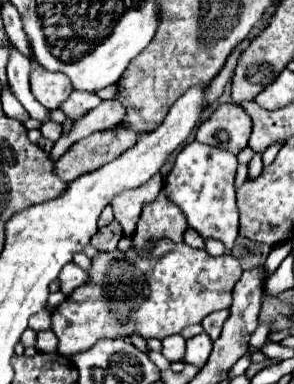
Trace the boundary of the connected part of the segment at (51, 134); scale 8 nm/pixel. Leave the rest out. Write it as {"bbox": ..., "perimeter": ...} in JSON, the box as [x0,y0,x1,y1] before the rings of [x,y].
{"bbox":[40,121,62,141],"perimeter":[[[48,121],[48,123],[42,123],[40,131],[42,131],[42,137],[44,139],[58,141],[60,139],[60,133],[62,133],[62,125],[60,123],[54,123],[54,121]]]}

